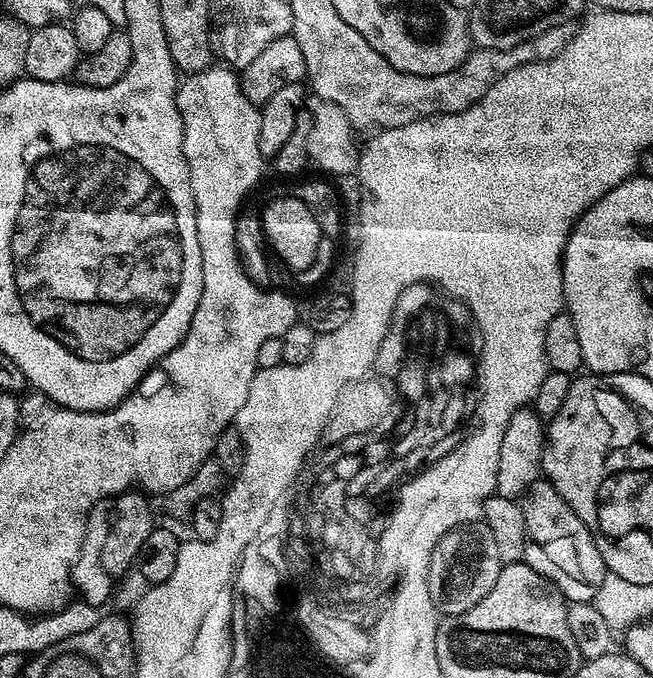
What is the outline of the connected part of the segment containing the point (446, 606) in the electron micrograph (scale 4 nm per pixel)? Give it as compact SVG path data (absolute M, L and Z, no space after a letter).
M477 522L451 528L430 552L430 602L434 602L441 617L466 614L470 606L478 606L478 602L482 602L482 598L494 590L494 582L498 582L501 567L490 526Z

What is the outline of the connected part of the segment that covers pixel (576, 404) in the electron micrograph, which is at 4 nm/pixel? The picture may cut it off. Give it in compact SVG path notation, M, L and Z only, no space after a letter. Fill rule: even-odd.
M588 374L573 379L570 394L566 396L566 402L562 402L562 410L558 410L558 414L547 425L546 447L540 463L543 479L550 481L554 490L558 490L562 498L566 498L570 510L574 510L574 514L578 514L578 518L582 518L582 522L587 525L594 516L596 488L600 492L604 480L608 480L612 476L612 470L620 466L612 464L612 452L604 454L606 448L602 446L608 446L608 440L596 438L596 430L606 430L604 436L608 438L608 428L595 426L604 424L604 420L598 414L596 384L591 379L595 380Z

